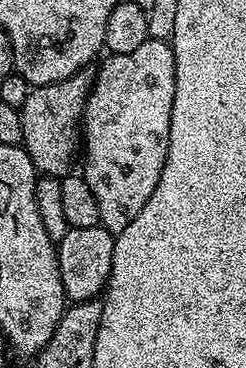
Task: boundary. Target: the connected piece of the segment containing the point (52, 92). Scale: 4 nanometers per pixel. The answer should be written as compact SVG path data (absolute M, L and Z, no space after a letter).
M90 65L84 66L72 77L63 79L56 83L39 84L31 91L28 97L25 98L24 105L19 108L21 113L21 146L29 155L29 159L33 161L35 170L46 177L61 178L63 175L71 172L73 161L75 164L76 145L80 143L80 128L83 109L86 107L87 97L94 85L94 79L97 75L97 70Z

